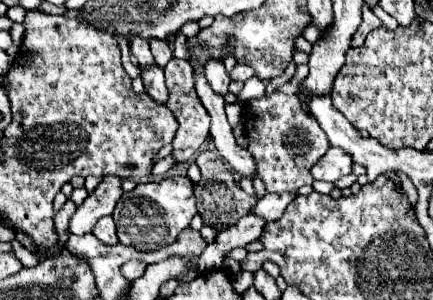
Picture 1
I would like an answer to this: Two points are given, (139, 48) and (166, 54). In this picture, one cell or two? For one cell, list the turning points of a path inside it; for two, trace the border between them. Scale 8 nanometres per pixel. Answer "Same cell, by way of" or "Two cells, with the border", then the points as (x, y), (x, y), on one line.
Two cells, with the border (149, 42), (150, 49), (153, 53), (153, 58), (155, 59), (155, 64)

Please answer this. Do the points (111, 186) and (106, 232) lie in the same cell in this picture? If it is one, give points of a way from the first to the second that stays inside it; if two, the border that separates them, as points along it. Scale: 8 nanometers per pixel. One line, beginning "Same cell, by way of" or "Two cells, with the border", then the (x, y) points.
Two cells, with the border (92, 233), (94, 227), (96, 226), (96, 223), (102, 217), (112, 216)

